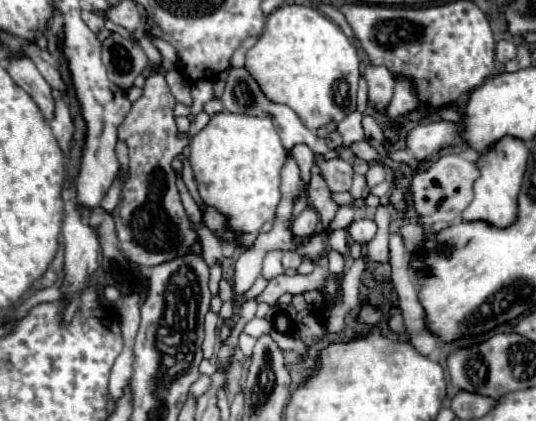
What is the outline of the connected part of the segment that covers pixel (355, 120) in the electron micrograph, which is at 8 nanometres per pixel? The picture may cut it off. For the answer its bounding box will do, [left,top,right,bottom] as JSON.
[337,111,365,145]

